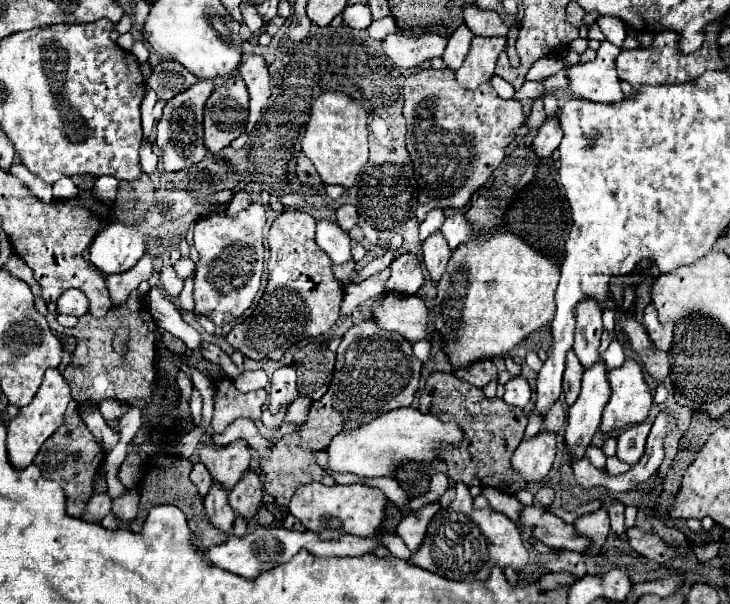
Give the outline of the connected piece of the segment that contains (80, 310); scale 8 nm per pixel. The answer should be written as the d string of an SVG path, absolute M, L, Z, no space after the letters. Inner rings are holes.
M76 288L66 290L58 302L56 302L56 312L58 314L72 314L72 316L84 316L88 312L88 300L82 292Z

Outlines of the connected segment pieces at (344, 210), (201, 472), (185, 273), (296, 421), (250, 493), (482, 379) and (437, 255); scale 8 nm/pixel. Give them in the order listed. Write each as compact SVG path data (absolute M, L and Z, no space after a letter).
M352 204L340 206L340 208L336 210L336 222L338 222L338 226L340 226L344 232L350 232L350 230L358 224L358 210L356 210Z
M196 464L194 470L192 470L192 474L190 474L190 480L192 480L194 486L198 488L198 494L204 498L206 492L210 490L210 486L212 486L212 476L210 476L210 472L206 470L206 466L204 466L204 464Z
M181 257L174 265L178 277L183 281L191 277L195 272L195 263L190 258Z
M298 396L294 402L292 402L292 406L288 408L288 412L286 412L286 418L284 418L284 422L280 424L280 428L278 428L278 432L270 438L270 444L276 444L284 434L288 434L288 432L294 432L296 428L300 428L306 420L308 420L308 408L310 408L310 398L304 398L304 396Z
M248 470L246 476L230 490L228 502L238 516L242 516L246 522L250 522L260 506L262 496L264 496L264 492L262 492L262 482L260 482L258 474Z
M484 360L484 362L476 362L472 368L466 368L462 372L456 372L456 376L460 380L470 382L476 388L484 388L490 380L498 380L498 368L494 362Z
M436 232L424 242L422 250L424 250L424 266L426 266L432 282L438 284L438 280L442 278L442 274L446 270L446 264L450 258L450 248L448 248L444 236L440 232Z

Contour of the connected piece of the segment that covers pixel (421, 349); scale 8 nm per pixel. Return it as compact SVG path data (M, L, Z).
M421 340L413 345L414 355L422 362L425 363L430 357L431 344L427 340Z

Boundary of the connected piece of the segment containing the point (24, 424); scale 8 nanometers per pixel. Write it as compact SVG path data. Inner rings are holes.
M50 368L44 374L44 382L42 382L36 398L28 406L20 408L18 416L8 424L6 450L8 450L8 460L16 470L24 470L26 466L32 464L32 460L38 454L44 440L48 436L52 436L58 430L58 426L62 424L62 418L64 418L64 412L66 412L66 406L70 400L72 400L72 396L70 396L68 382L62 378L62 374L58 370Z

